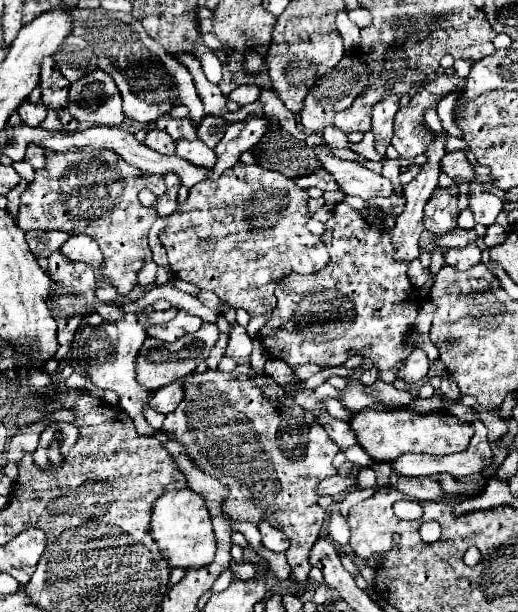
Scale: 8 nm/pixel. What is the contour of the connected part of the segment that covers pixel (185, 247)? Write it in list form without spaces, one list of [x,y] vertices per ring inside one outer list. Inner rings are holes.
[[[236,163],[232,168],[226,169],[226,173],[222,173],[216,181],[202,181],[194,185],[188,193],[188,201],[168,217],[166,229],[160,231],[160,241],[168,251],[172,273],[182,281],[198,285],[200,289],[214,291],[226,305],[234,309],[242,307],[252,317],[272,311],[276,307],[274,305],[276,299],[272,299],[274,285],[282,277],[286,277],[288,273],[316,273],[329,261],[328,251],[320,241],[320,236],[308,233],[305,227],[311,218],[308,200],[307,191],[298,187],[293,179],[276,171],[264,169],[260,165]],[[204,237],[220,239],[218,247],[208,253],[200,251],[198,239]]]

